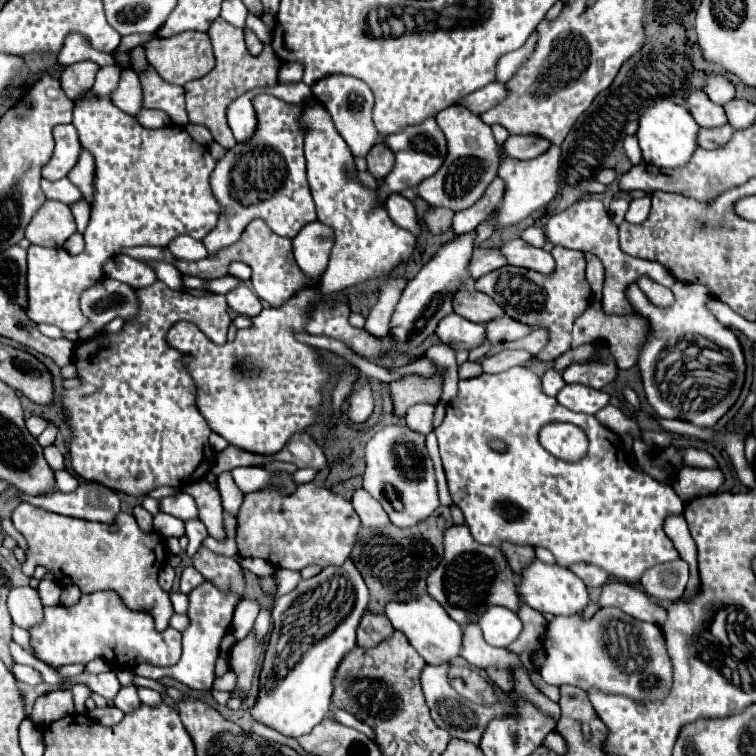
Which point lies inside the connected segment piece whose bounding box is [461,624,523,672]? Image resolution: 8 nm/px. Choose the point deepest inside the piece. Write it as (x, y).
(476, 651)

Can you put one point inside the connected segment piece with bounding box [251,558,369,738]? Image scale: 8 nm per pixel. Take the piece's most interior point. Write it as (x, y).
(314, 626)

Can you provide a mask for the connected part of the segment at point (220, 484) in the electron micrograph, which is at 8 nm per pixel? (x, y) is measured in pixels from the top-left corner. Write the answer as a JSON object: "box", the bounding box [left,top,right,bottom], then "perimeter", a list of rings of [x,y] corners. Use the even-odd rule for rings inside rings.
{"box":[217,472,243,516],"perimeter":[[[229,472],[219,474],[217,478],[217,490],[221,494],[221,502],[223,502],[223,512],[237,516],[241,504],[243,504],[243,492],[237,488],[237,484],[233,482]]]}

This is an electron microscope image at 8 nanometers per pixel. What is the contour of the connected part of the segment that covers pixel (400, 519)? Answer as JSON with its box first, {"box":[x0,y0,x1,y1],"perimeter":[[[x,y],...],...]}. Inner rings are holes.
{"box":[363,424,439,528],"perimeter":[[[403,424],[385,426],[367,442],[365,460],[363,488],[385,508],[395,526],[411,528],[421,520],[427,520],[439,506],[433,462],[425,448],[425,436]]]}

